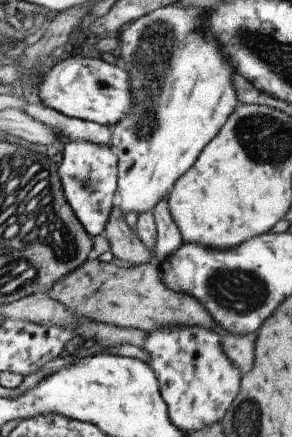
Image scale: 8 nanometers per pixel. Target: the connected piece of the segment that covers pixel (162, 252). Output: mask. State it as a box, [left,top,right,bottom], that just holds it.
[151,199,183,265]

